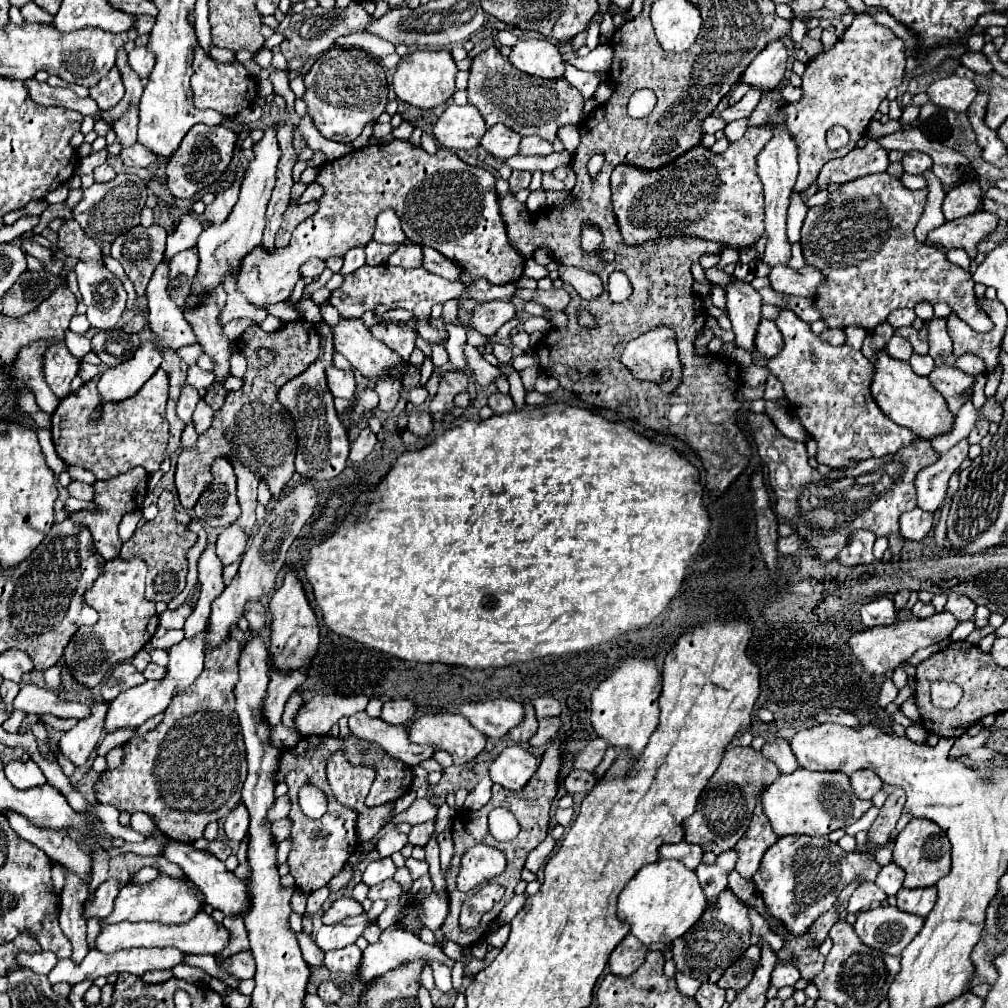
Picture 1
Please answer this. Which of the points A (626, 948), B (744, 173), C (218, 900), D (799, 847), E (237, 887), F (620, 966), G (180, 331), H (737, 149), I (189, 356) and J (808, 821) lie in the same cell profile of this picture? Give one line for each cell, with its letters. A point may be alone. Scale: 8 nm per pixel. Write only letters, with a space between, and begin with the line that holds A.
A F
B H
C E
D
G
I
J

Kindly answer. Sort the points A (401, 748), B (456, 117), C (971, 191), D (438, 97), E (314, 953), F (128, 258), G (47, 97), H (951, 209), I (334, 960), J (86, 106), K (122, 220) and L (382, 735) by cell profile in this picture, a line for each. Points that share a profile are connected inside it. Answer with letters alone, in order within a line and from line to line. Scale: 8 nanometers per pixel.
A L
B
C H
D
E
F
G J
I
K

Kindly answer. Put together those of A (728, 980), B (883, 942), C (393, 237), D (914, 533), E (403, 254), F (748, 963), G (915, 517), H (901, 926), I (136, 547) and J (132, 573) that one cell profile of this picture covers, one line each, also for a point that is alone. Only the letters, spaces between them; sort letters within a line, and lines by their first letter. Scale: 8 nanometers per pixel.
A F
B H
C
D G
E
I
J

